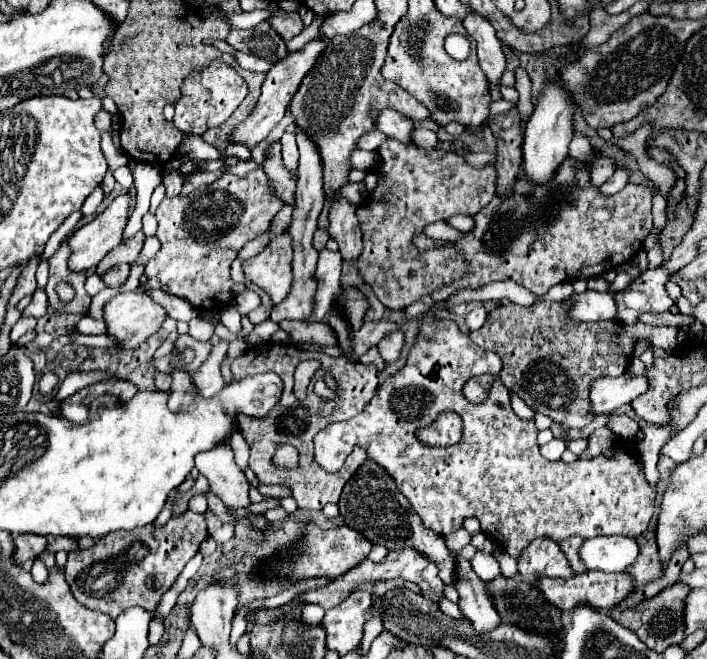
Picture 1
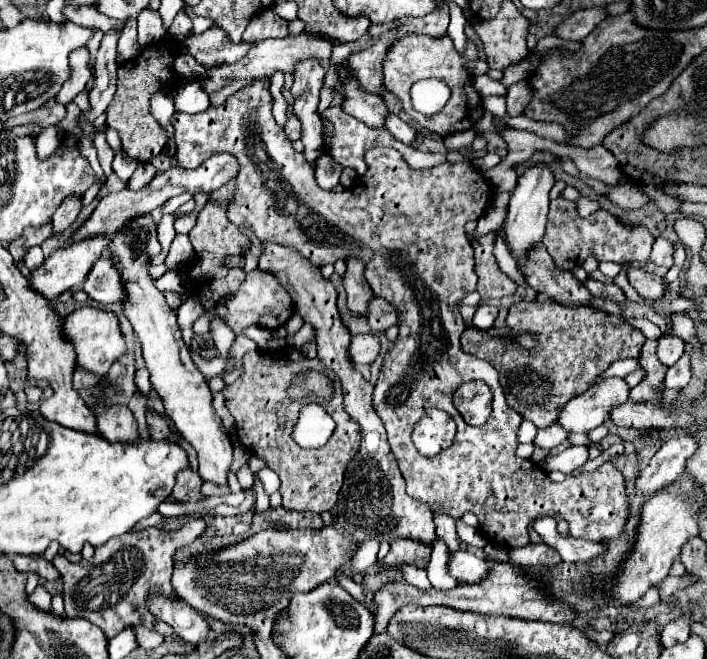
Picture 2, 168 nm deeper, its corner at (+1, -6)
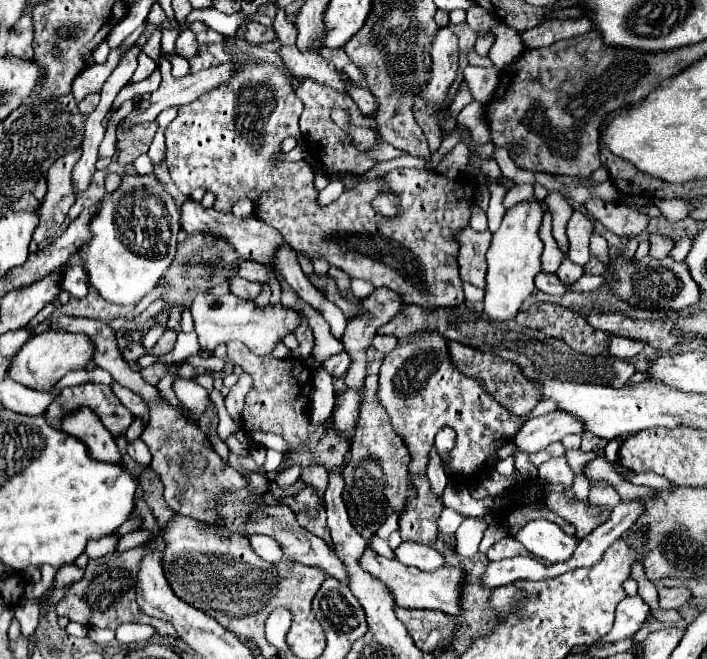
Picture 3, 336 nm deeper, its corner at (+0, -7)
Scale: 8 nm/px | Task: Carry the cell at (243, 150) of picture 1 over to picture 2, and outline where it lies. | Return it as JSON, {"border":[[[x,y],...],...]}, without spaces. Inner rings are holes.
{"border":[[[158,91],[150,100],[151,113],[166,129],[166,135],[174,140],[174,128],[171,124],[175,112],[172,95],[169,91]]]}

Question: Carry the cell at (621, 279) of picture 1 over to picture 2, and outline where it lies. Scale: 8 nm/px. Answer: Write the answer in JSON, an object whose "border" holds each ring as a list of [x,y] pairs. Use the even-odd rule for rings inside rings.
{"border":[[[635,269],[627,271],[627,279],[629,279],[631,287],[647,299],[663,299],[663,295],[665,295],[665,289],[663,289],[665,279],[659,279],[659,277],[653,277],[649,273],[635,271]]]}

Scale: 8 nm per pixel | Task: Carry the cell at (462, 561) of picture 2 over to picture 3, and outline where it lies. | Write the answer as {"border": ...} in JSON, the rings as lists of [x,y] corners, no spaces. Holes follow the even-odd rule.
{"border":[[[404,540],[394,550],[394,558],[406,566],[416,566],[420,570],[436,570],[444,564],[444,554],[436,552],[432,546],[414,540]]]}

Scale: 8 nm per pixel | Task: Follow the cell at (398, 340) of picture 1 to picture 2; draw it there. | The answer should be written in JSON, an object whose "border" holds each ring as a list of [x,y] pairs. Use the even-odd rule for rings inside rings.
{"border":[[[371,333],[367,335],[355,335],[353,341],[351,341],[351,359],[355,363],[367,363],[371,365],[377,355],[381,351],[381,345],[379,345],[379,339]]]}

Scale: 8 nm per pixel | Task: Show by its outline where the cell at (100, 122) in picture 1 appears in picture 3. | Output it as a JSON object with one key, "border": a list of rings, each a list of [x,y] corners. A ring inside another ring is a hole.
{"border":[[[146,23],[139,26],[130,34],[118,50],[112,50],[106,64],[102,64],[102,66],[100,66],[100,64],[92,64],[92,66],[88,66],[88,68],[84,70],[84,74],[80,74],[80,78],[76,78],[76,82],[74,82],[74,92],[72,92],[74,98],[76,98],[76,102],[82,102],[88,94],[92,94],[92,92],[96,92],[96,90],[102,88],[102,84],[106,82],[106,78],[110,76],[110,72],[112,72],[112,70],[116,68],[116,64],[120,62],[120,56],[124,54],[124,50],[138,40],[145,28]]]}

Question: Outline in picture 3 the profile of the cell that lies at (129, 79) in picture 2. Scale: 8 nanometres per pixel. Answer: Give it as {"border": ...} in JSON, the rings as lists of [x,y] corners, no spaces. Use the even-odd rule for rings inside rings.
{"border":[[[148,122],[136,126],[136,130],[130,130],[128,134],[124,134],[124,138],[120,138],[118,142],[118,162],[122,166],[130,166],[140,154],[146,154],[152,140],[158,129],[156,122]]]}

